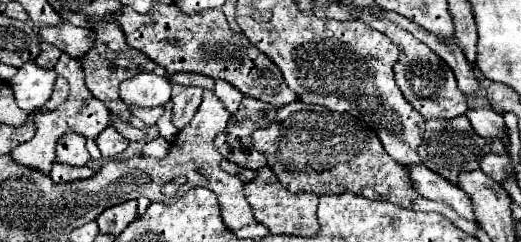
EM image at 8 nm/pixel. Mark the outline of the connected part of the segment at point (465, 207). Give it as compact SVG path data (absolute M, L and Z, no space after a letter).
M424 164L408 166L406 172L412 180L412 188L420 196L424 196L428 200L442 200L442 202L450 204L462 218L476 220L470 198L458 186L452 186L446 178L442 178L440 174L428 170Z

